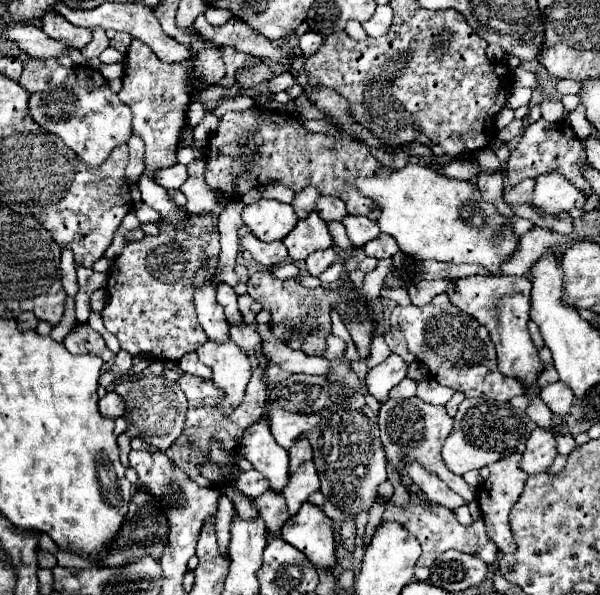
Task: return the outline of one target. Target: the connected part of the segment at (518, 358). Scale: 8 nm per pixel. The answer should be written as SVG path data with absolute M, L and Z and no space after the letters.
M468 276L456 280L456 288L446 292L452 304L456 304L462 312L474 316L490 330L490 338L498 354L500 372L524 380L526 386L536 384L536 376L542 370L538 350L534 348L528 334L530 290L532 282L526 276Z

